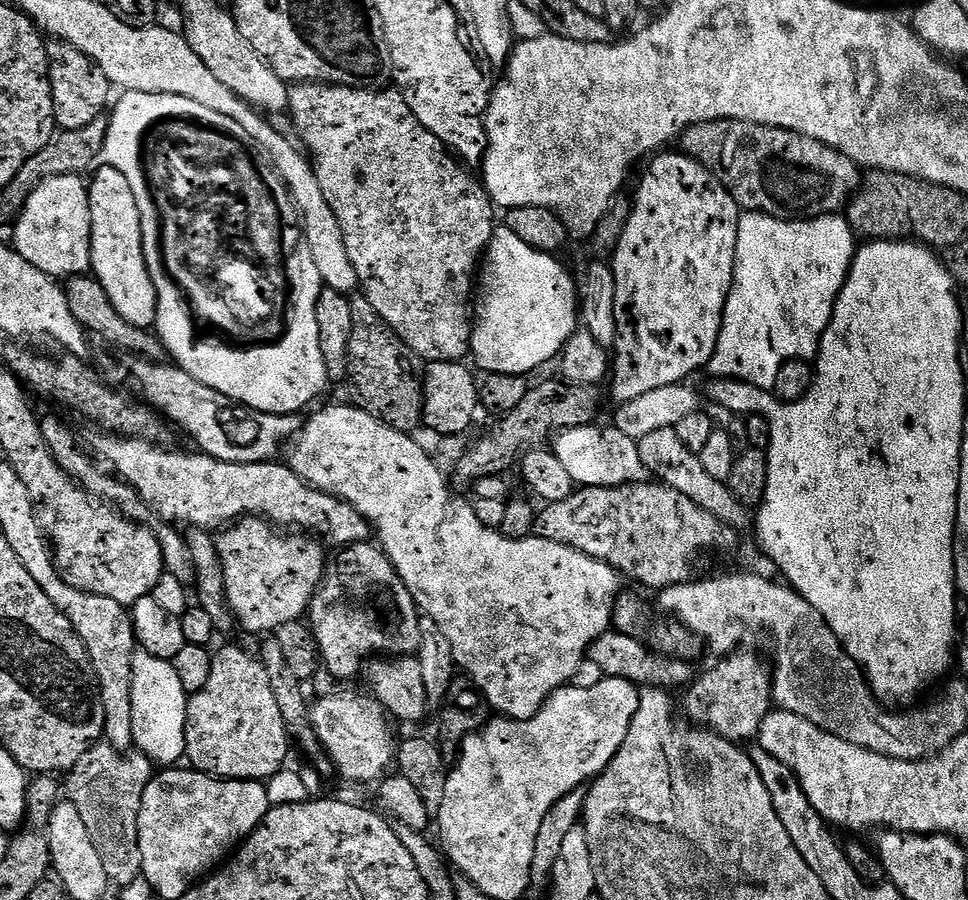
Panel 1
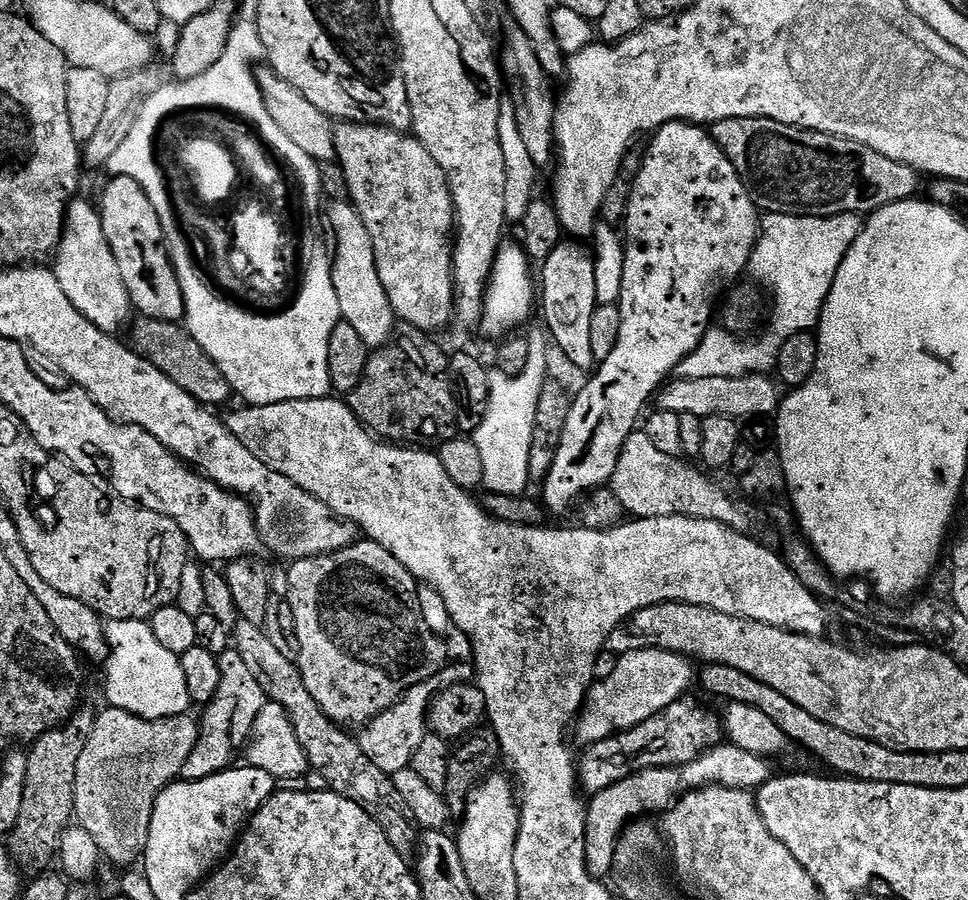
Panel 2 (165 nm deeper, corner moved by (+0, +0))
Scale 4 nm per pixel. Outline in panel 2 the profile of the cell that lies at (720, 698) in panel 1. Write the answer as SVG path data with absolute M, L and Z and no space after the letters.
M681 698L666 710L658 710L646 722L638 722L633 728L616 732L610 738L587 745L578 756L578 784L588 794L606 790L622 778L630 778L647 768L678 768L689 764L709 748L716 747L725 739L726 729L721 717L703 712L694 701Z

